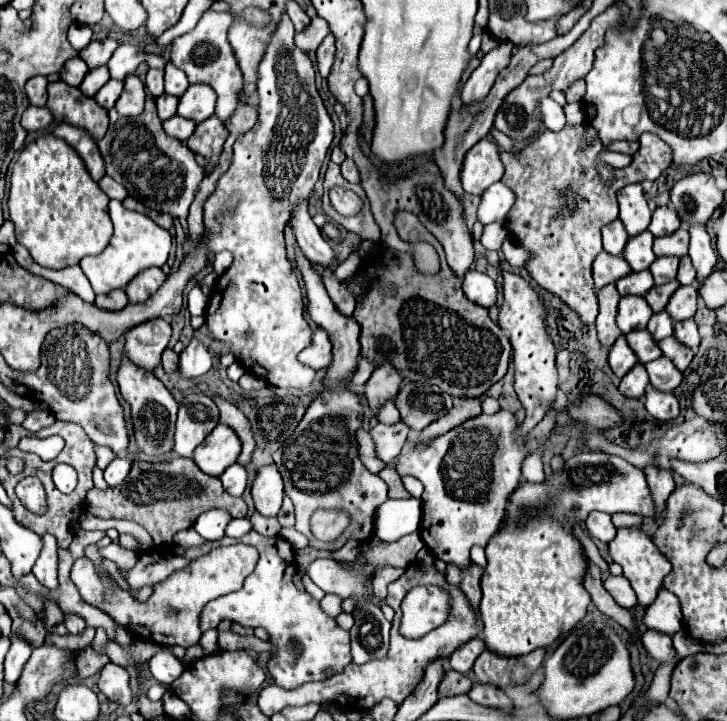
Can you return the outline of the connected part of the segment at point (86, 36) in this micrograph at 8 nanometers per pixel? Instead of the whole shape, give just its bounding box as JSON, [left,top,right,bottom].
[68,24,92,50]

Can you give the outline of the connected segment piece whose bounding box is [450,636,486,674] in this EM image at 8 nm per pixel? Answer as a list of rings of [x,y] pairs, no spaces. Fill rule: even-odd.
[[[480,636],[468,640],[466,644],[462,644],[452,656],[450,656],[450,668],[460,672],[460,674],[466,674],[472,670],[476,658],[486,650],[484,646],[484,640]]]

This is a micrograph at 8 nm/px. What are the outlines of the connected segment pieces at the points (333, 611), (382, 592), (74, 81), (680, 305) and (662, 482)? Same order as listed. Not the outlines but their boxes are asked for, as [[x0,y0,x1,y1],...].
[[320,594,342,618],[372,566,405,600],[60,56,88,86],[666,286,698,322],[644,466,676,516]]

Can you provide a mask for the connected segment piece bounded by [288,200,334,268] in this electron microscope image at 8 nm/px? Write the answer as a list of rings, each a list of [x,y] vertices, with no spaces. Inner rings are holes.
[[[302,200],[294,210],[288,220],[288,224],[294,230],[298,246],[304,250],[308,260],[320,266],[332,266],[334,264],[334,252],[330,244],[322,238],[320,228],[312,222],[312,216],[308,214],[308,200]]]

